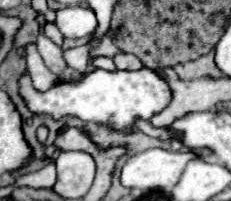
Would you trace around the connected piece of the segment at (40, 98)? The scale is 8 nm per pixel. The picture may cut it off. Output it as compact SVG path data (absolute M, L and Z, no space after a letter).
M150 68L140 70L92 70L88 74L82 74L80 80L74 82L56 82L50 90L38 92L32 86L30 74L24 72L18 80L20 96L26 104L26 108L32 114L46 114L54 120L74 116L80 118L84 124L96 122L102 126L108 126L116 132L132 132L136 130L136 120L150 120L154 114L164 110L168 102L172 100L172 90L168 82Z

